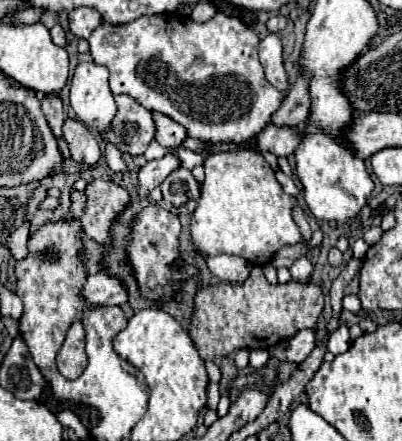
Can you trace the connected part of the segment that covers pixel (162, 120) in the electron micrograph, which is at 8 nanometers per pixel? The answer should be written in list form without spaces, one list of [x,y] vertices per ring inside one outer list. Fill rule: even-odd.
[[[152,112],[152,118],[156,122],[156,142],[158,144],[162,144],[168,150],[174,150],[184,142],[186,130],[178,122],[174,122],[172,118],[160,112]]]

